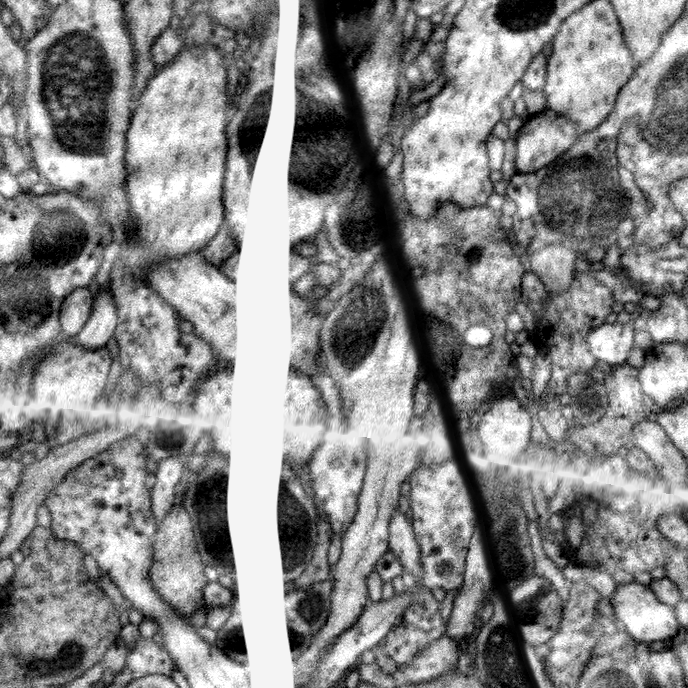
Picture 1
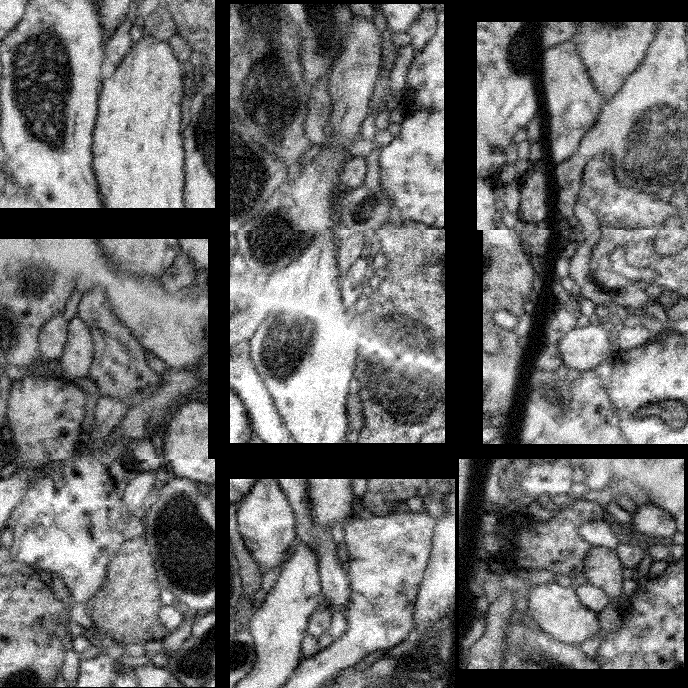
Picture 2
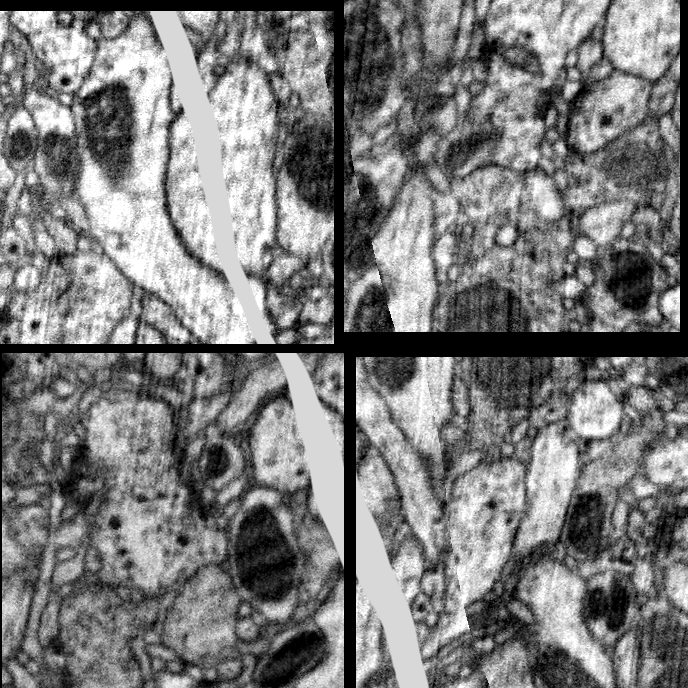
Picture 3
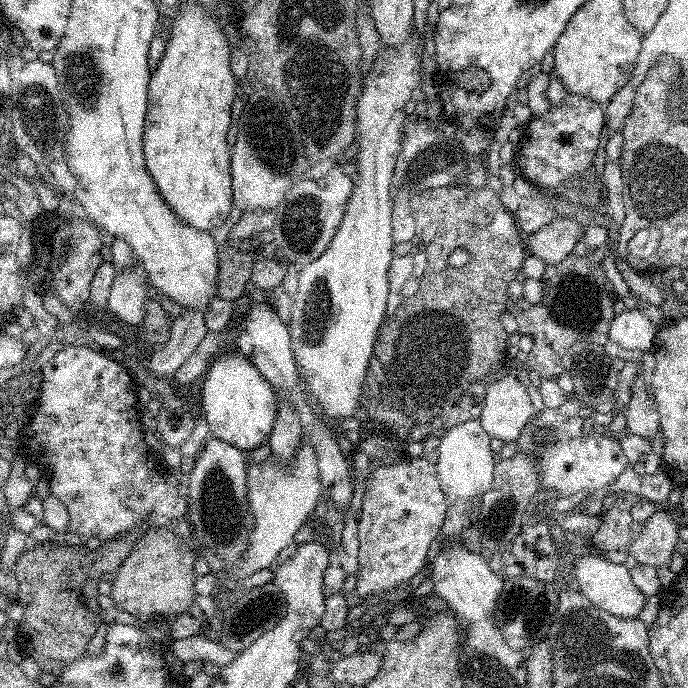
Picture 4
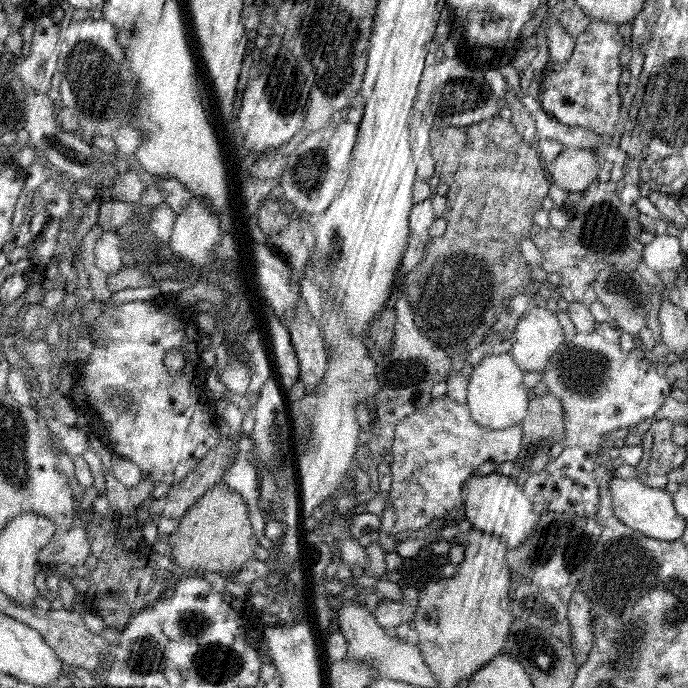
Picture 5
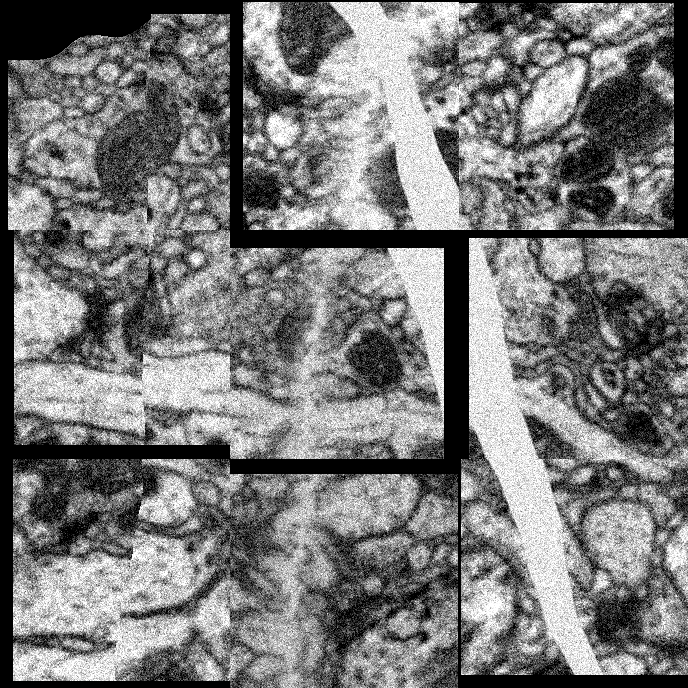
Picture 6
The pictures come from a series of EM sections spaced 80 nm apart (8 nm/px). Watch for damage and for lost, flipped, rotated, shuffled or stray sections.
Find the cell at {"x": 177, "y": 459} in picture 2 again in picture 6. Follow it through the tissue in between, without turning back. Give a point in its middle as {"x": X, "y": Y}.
{"x": 369, "y": 502}

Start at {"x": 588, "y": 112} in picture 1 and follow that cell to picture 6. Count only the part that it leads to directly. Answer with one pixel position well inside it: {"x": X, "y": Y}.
{"x": 13, "y": 221}

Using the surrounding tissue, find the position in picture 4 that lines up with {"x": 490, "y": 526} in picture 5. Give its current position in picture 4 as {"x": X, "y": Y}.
{"x": 451, "y": 587}

